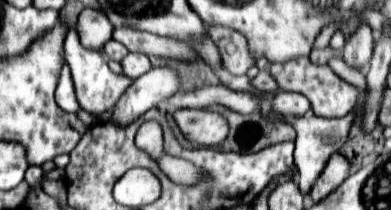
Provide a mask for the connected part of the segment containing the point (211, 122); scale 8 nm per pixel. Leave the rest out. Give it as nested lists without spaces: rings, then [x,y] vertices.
[[[178,109],[174,119],[184,137],[200,147],[218,147],[228,137],[228,121],[216,111]]]

